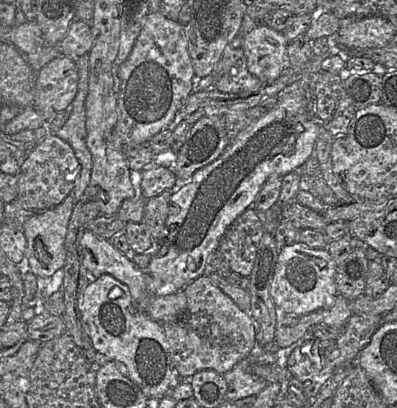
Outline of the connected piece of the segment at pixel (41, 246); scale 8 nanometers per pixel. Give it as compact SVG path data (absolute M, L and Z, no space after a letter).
M69 194L59 205L45 211L28 214L22 222L22 230L27 240L25 257L30 271L37 278L50 278L58 269L64 267L65 238L74 206L74 197Z

